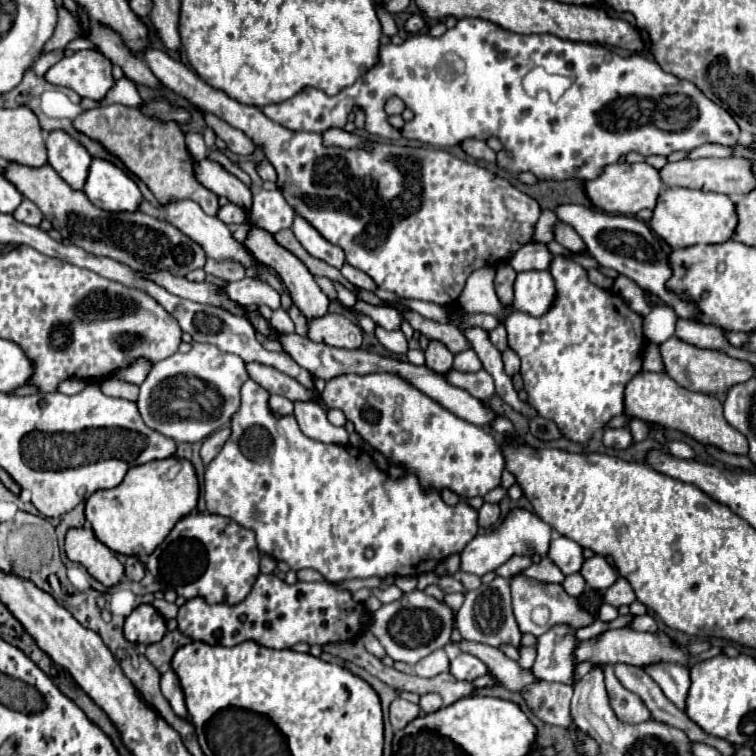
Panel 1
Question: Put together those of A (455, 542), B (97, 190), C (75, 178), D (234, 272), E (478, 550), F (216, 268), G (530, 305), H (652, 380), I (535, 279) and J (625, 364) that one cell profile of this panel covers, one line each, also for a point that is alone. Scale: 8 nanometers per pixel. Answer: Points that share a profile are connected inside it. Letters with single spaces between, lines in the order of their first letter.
A
B
C
D F
E
G I
H
J

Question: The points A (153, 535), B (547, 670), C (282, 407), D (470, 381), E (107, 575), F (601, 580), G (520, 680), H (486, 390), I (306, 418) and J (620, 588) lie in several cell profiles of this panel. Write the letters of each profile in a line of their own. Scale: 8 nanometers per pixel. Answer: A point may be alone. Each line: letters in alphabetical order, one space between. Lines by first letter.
A
B
C
D H
E
F
G
I
J

